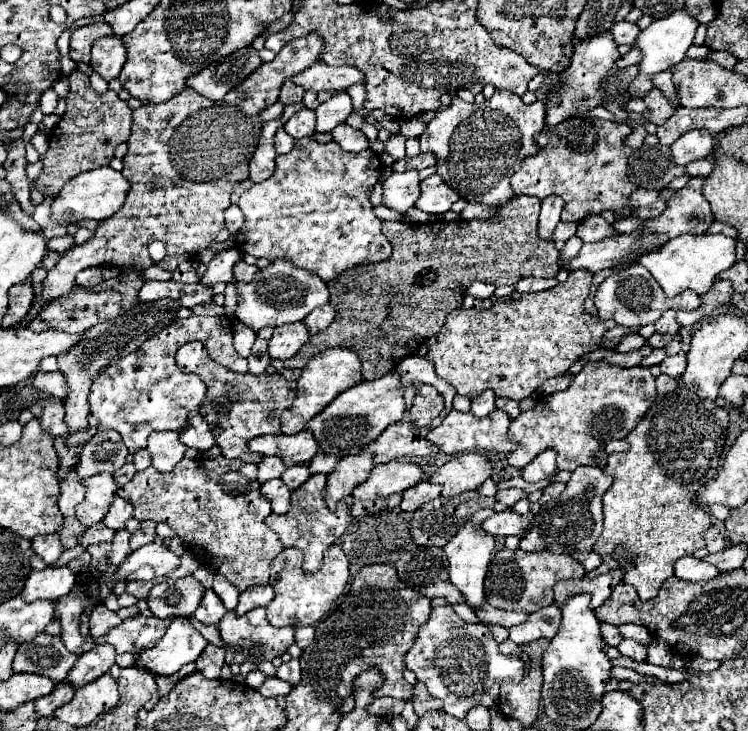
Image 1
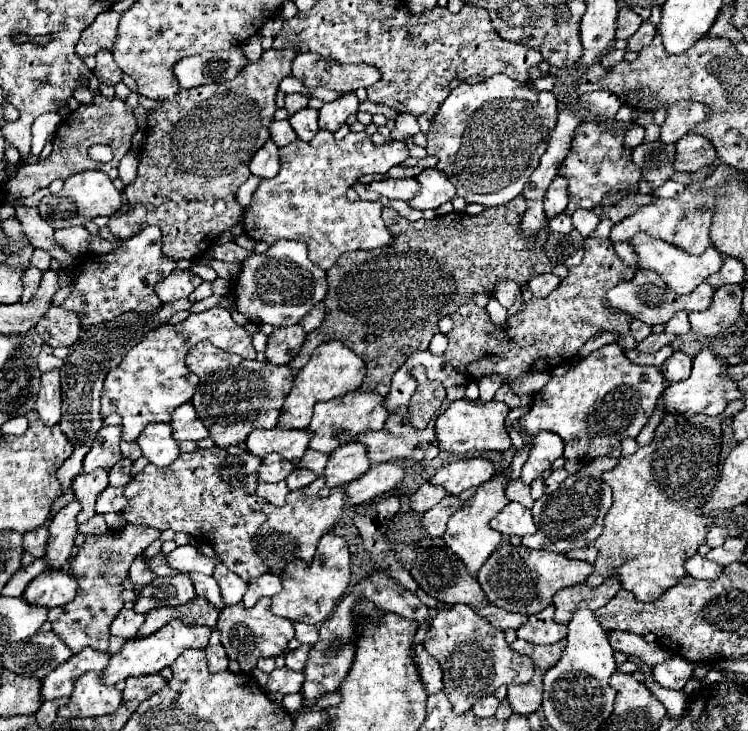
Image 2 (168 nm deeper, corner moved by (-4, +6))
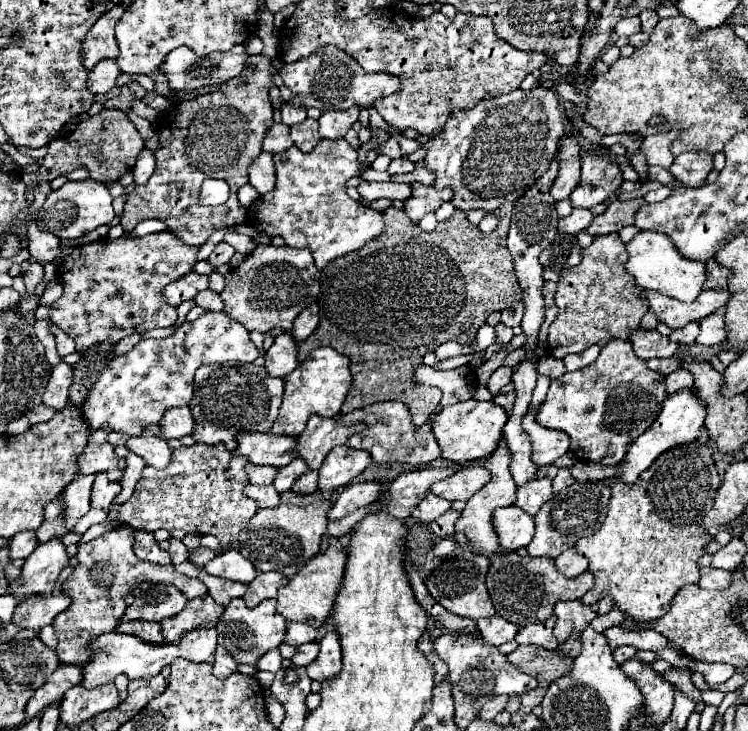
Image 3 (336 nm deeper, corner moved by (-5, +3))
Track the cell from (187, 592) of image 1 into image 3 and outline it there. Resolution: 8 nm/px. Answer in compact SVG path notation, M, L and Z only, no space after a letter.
M150 585L146 593L140 593L134 603L126 609L122 621L144 619L144 621L160 621L164 617L172 617L186 607L186 595L172 585Z

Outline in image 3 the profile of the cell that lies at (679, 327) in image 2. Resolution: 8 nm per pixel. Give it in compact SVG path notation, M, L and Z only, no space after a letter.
M692 321L692 323L688 323L686 327L676 329L676 331L670 333L670 339L676 341L676 343L682 343L682 345L694 343L696 337L698 337L698 323L696 323L696 321Z

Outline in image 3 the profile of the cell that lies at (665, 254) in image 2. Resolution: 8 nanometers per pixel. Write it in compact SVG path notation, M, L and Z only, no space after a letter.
M640 231L628 245L626 245L626 253L628 253L628 263L626 269L630 275L634 275L636 285L640 285L642 289L654 289L660 291L668 297L674 297L678 301L694 301L698 297L698 293L702 291L702 285L706 281L706 265L700 261L688 261L684 259L674 243L662 235L662 233L654 233L654 231Z

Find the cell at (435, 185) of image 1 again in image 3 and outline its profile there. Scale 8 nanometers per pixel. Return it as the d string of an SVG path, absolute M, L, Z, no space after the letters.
M414 183L412 185L412 197L408 201L404 201L404 211L414 223L418 223L426 213L436 211L442 203L446 203L450 199L452 199L450 187L436 189L434 185Z

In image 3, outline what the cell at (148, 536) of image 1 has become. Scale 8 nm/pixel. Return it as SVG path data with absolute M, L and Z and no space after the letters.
M126 525L112 529L88 543L78 545L76 553L78 565L64 581L64 593L72 599L72 605L60 615L56 615L56 619L52 621L52 627L58 637L56 655L62 663L86 665L92 659L92 643L102 633L116 631L116 625L126 611L126 595L130 595L132 589L138 587L142 581L176 585L188 599L208 595L206 585L198 577L186 577L168 565L162 567L140 561L134 555L132 545L134 545L134 529Z

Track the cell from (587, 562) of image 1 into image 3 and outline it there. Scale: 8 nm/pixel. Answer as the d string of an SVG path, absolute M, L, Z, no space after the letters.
M570 547L568 551L564 551L558 559L556 559L556 567L562 575L566 577L576 577L582 571L588 569L588 561L576 551L576 547Z

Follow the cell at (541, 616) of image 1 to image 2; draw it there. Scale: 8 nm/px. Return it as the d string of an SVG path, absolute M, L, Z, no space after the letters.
M547 606L543 612L533 614L527 624L523 624L517 630L517 636L521 640L533 642L533 644L553 644L561 638L567 636L567 626L565 624L555 624L553 620L553 606Z

